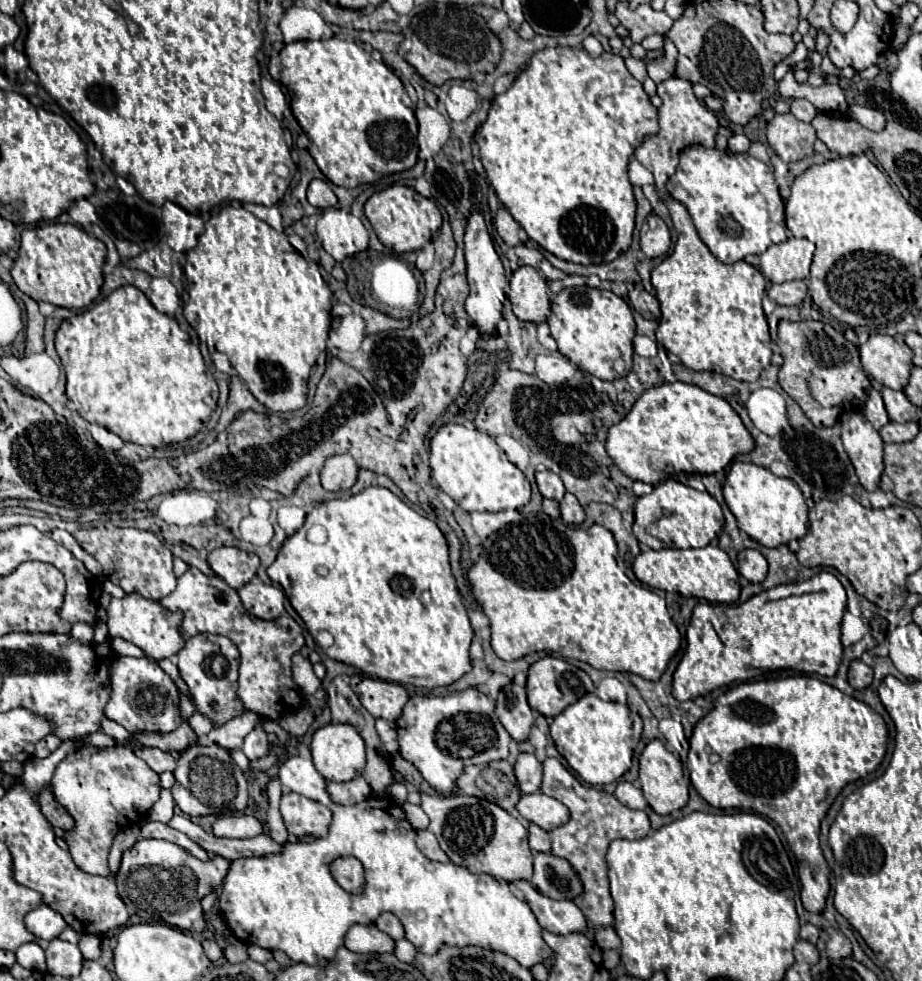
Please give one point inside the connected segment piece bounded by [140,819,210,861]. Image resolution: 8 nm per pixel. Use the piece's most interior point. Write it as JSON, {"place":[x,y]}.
{"place":[154,829]}

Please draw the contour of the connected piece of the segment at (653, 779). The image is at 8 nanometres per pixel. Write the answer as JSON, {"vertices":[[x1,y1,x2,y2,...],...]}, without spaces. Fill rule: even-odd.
{"vertices":[[658,739,650,741,640,755,640,785,642,785,642,793,648,801,648,805,658,815,670,815,672,811,682,809,688,803,689,781,684,778,682,763]]}

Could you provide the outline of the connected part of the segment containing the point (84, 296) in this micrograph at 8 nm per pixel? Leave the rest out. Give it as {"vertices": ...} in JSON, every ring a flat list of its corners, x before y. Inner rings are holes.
{"vertices":[[44,223,22,231,20,251,12,267,14,283,34,301,48,301,66,309,90,305,102,287,102,265,106,261,106,245,90,237,78,225]]}

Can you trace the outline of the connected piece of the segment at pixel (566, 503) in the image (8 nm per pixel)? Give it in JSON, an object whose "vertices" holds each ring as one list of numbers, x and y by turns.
{"vertices":[[572,493,564,495,564,499,560,501,560,511,562,511,564,523,568,523,568,525,582,525,584,517,586,517,584,507,580,505,580,501]]}

